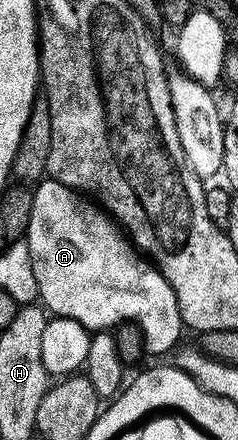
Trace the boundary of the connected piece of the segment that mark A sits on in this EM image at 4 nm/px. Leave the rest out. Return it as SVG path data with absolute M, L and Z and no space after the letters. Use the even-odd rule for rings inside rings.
M44 178L33 189L31 222L25 240L31 251L38 298L50 314L75 320L90 331L112 331L125 321L134 322L141 329L148 356L171 353L180 344L185 328L174 289L156 265L142 256L121 227L94 202L53 178ZM144 301L161 301L161 308L157 305L140 308Z

